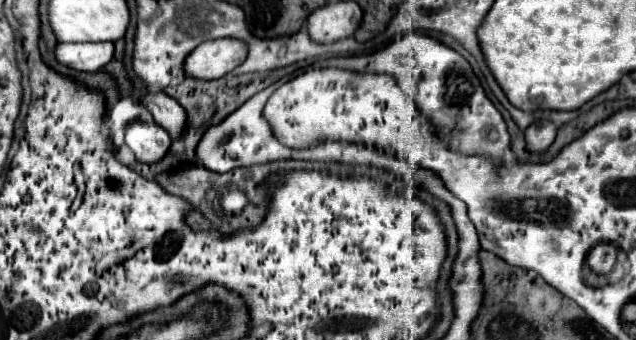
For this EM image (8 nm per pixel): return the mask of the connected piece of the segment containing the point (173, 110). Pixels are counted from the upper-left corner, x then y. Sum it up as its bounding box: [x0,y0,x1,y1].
[143,92,187,140]

